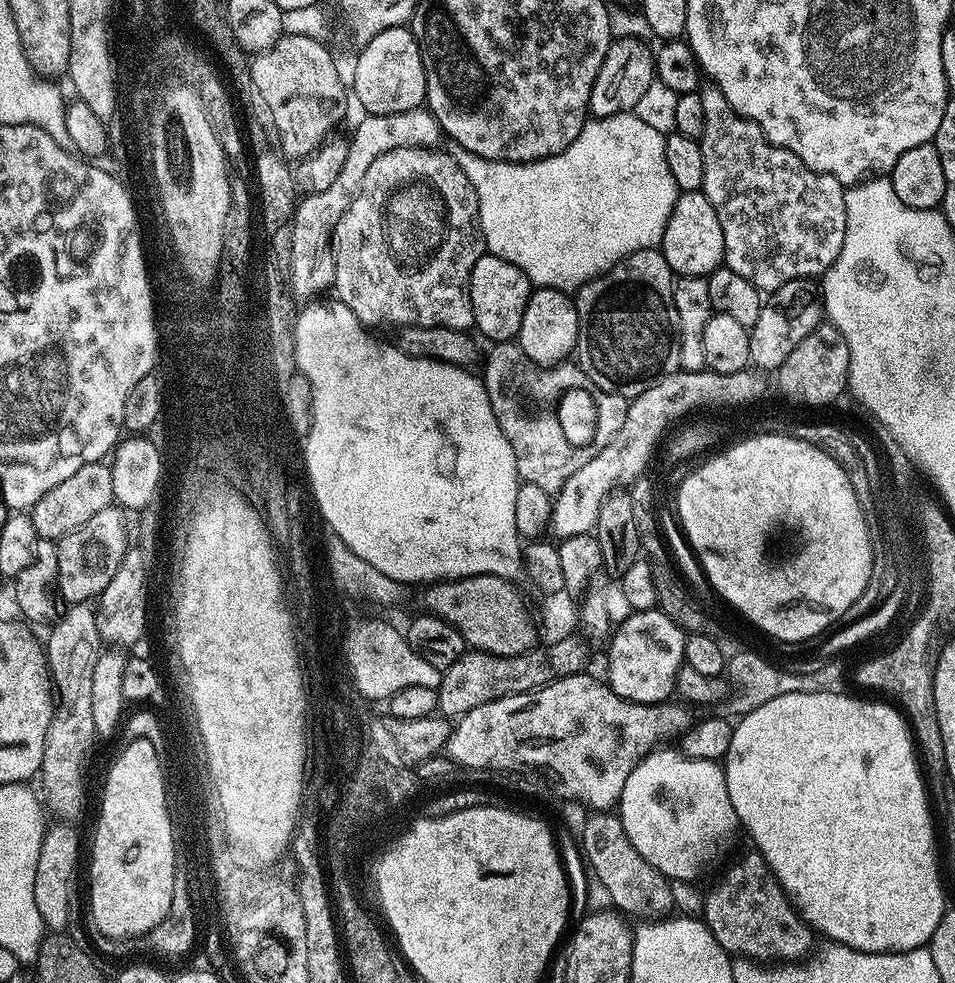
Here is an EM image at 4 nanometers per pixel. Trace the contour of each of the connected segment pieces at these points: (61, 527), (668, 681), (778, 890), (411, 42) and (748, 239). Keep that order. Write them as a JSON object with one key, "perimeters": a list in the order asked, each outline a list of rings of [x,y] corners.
{"perimeters":[[[[107,463],[82,466],[74,474],[70,474],[66,482],[58,482],[54,490],[46,490],[46,494],[42,494],[42,498],[38,498],[36,505],[31,508],[30,515],[37,537],[58,542],[66,534],[78,530],[82,522],[90,522],[90,518],[94,518],[98,510],[113,507],[113,494],[114,478],[112,469]]],[[[659,607],[650,608],[646,612],[633,611],[620,624],[620,629],[611,633],[608,644],[608,677],[606,683],[614,694],[631,704],[663,704],[668,695],[676,692],[676,675],[684,664],[684,641],[686,633],[681,625],[672,621],[671,615]]],[[[749,850],[716,885],[704,896],[702,919],[712,931],[718,946],[736,958],[747,958],[753,962],[796,962],[812,948],[813,929],[804,923],[792,901],[784,893],[784,887],[770,870],[766,858],[755,850]]],[[[405,26],[402,28],[387,28],[382,30],[382,34],[374,34],[374,38],[370,38],[370,42],[366,42],[359,49],[360,52],[356,56],[356,65],[352,68],[352,84],[350,80],[350,88],[356,91],[356,100],[365,109],[363,110],[370,116],[385,116],[386,114],[402,114],[403,112],[417,111],[427,101],[428,91],[426,90],[426,70],[422,66],[422,54],[418,50],[418,42],[414,38],[411,27]]],[[[704,86],[699,89],[699,94],[706,113],[706,130],[699,138],[700,149],[702,150],[702,170],[704,171],[704,187],[702,191],[704,197],[710,202],[710,206],[714,206],[714,214],[718,214],[718,222],[722,226],[724,264],[726,267],[735,274],[740,274],[742,278],[746,278],[746,281],[752,283],[764,294],[776,292],[782,286],[786,286],[786,282],[823,277],[824,273],[834,266],[838,254],[842,254],[842,242],[846,238],[845,185],[838,183],[830,174],[810,170],[810,166],[806,166],[806,162],[802,162],[802,158],[798,158],[790,150],[774,146],[765,138],[763,130],[754,121],[747,120],[732,109],[730,102],[726,102],[726,98],[719,88]]]]}

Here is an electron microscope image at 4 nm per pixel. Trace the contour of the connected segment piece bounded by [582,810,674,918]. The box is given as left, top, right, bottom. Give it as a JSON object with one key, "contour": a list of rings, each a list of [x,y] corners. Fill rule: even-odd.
{"contour":[[[608,810],[593,811],[585,822],[582,841],[592,866],[591,875],[605,887],[613,909],[624,914],[637,912],[640,918],[664,918],[673,911],[672,884],[667,876],[654,870],[654,866],[650,866],[650,862],[646,862],[638,850],[634,850],[630,838],[626,838],[619,815]]]}

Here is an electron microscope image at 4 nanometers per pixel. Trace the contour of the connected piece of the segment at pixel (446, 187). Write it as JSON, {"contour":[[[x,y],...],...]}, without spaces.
{"contour":[[[395,148],[378,158],[374,166],[366,172],[366,178],[360,183],[360,191],[356,193],[346,214],[338,222],[332,235],[332,254],[336,258],[335,299],[342,301],[369,329],[376,330],[379,324],[396,324],[395,326],[442,326],[453,328],[459,332],[471,329],[474,325],[474,310],[470,302],[470,274],[474,270],[474,262],[486,255],[484,238],[480,234],[480,211],[474,186],[470,186],[470,178],[462,174],[462,170],[447,151],[440,152],[436,148]]]}

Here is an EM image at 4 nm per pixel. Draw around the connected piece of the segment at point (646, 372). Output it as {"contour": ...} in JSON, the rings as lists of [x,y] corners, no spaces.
{"contour":[[[659,247],[643,248],[617,262],[575,297],[580,325],[574,360],[594,386],[610,394],[633,398],[649,390],[653,381],[681,367],[678,310],[674,310],[672,297],[673,279],[672,267],[666,262],[663,251]]]}

